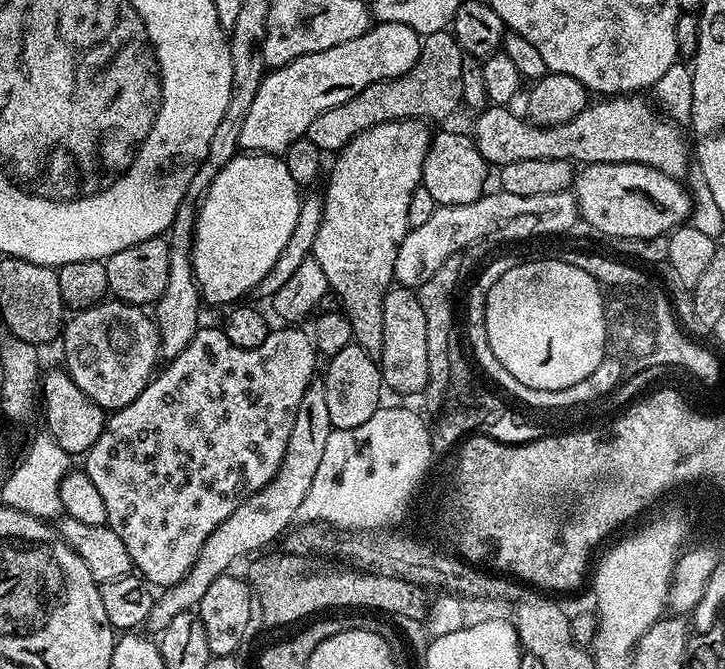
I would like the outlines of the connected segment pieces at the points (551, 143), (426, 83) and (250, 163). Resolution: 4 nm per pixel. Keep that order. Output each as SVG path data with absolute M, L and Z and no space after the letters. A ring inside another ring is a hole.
M628 94L615 98L604 98L596 104L589 103L578 118L570 118L570 122L556 126L534 124L523 115L515 116L508 106L488 106L479 113L470 127L470 135L476 141L482 158L489 166L503 166L510 162L520 162L530 158L546 158L547 160L570 160L580 166L590 164L645 164L651 168L662 170L677 178L684 178L690 164L690 140L677 121L669 118L663 111L651 108L640 94Z
M451 31L435 32L423 37L416 65L411 70L401 76L395 76L393 80L374 82L366 86L366 90L354 94L350 102L342 102L342 106L334 106L318 114L318 118L314 118L314 122L310 122L308 127L307 143L312 143L320 152L335 154L358 134L384 122L421 118L427 118L429 121L446 119L462 104L463 56L460 44Z
M267 152L238 154L222 166L199 201L196 226L192 229L192 269L200 287L200 299L205 305L232 306L243 301L247 292L255 293L262 278L266 278L274 262L278 262L278 254L282 254L286 242L290 242L290 234L294 234L301 199L301 189L294 182L287 159L279 155Z

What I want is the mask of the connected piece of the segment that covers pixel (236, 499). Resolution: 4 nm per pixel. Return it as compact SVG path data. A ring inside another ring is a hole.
M202 326L194 334L194 338L190 338L190 346L186 346L186 350L182 350L177 357L169 359L166 364L168 368L161 367L153 375L152 381L144 387L142 394L138 394L138 398L130 402L130 406L115 409L107 417L98 442L94 442L94 446L83 457L82 470L90 478L90 482L94 482L98 494L102 494L102 502L106 505L107 527L112 528L114 534L118 534L118 538L122 538L122 543L126 545L132 559L133 569L147 580L149 585L163 590L182 582L182 578L186 578L186 574L194 566L206 538L210 538L210 534L214 534L214 530L218 530L218 526L222 526L222 522L230 518L230 514L237 504L241 503L245 493L251 494L259 488L266 487L276 477L282 458L286 454L286 446L290 442L290 432L298 412L299 399L315 377L316 358L318 359L318 351L312 336L306 330L304 332L298 328L273 329L260 346L244 348L228 342L223 327Z

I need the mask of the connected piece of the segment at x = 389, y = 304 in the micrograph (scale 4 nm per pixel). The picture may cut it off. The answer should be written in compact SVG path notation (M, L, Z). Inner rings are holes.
M401 286L389 288L382 302L382 350L378 357L383 387L396 392L423 393L428 387L430 370L426 346L426 317L417 293Z

